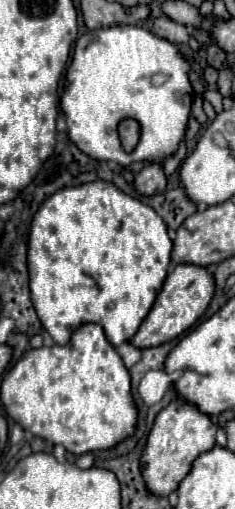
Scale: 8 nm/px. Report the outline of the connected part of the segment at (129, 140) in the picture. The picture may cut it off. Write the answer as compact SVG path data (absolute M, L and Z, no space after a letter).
M123 119L119 123L119 139L121 139L121 145L125 151L135 149L139 135L141 135L141 129L139 129L139 123L135 119Z

